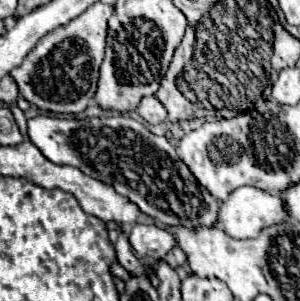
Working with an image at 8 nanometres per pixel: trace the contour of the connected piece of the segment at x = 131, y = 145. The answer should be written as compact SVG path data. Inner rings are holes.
M36 116L28 120L30 140L54 164L74 166L86 176L110 184L120 196L126 196L146 216L160 226L212 228L218 222L218 200L194 180L194 174L182 164L176 148L164 138L152 134L146 126L130 116L118 118L82 118L64 120Z

